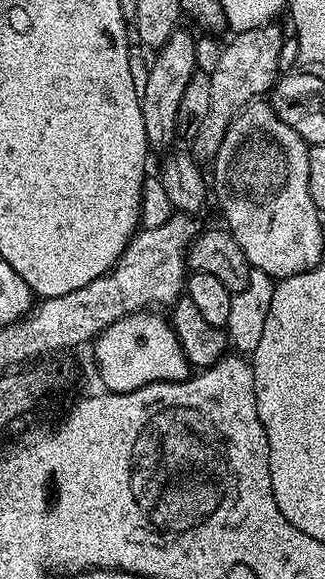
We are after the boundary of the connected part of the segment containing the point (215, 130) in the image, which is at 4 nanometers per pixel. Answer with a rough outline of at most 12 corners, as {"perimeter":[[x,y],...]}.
{"perimeter":[[285,32],[233,34],[210,74],[190,154],[211,164],[232,118],[271,92]]}

